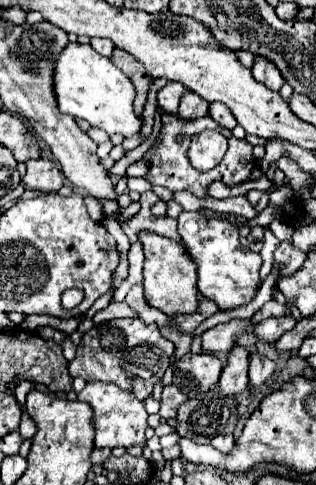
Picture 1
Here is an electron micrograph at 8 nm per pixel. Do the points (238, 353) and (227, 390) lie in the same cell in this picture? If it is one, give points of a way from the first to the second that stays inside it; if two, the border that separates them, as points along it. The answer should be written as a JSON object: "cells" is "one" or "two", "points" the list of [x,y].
{"cells":"one","points":[[229,372]]}

